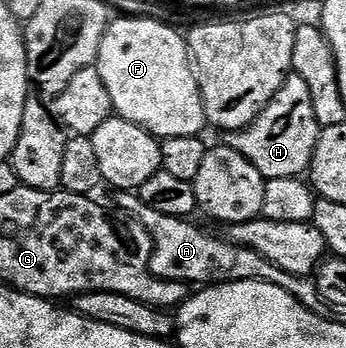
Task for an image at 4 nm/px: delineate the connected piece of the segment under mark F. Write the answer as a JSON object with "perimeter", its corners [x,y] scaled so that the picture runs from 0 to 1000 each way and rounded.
{"perimeter":[[[347,46],[338,55],[338,63],[335,55],[315,60],[272,181],[277,204],[295,218],[295,241],[306,241],[306,264],[318,264],[327,319],[367,351],[399,356],[454,402],[587,388],[587,374],[595,374],[590,290],[535,101],[512,78],[448,63],[442,52]]]}

